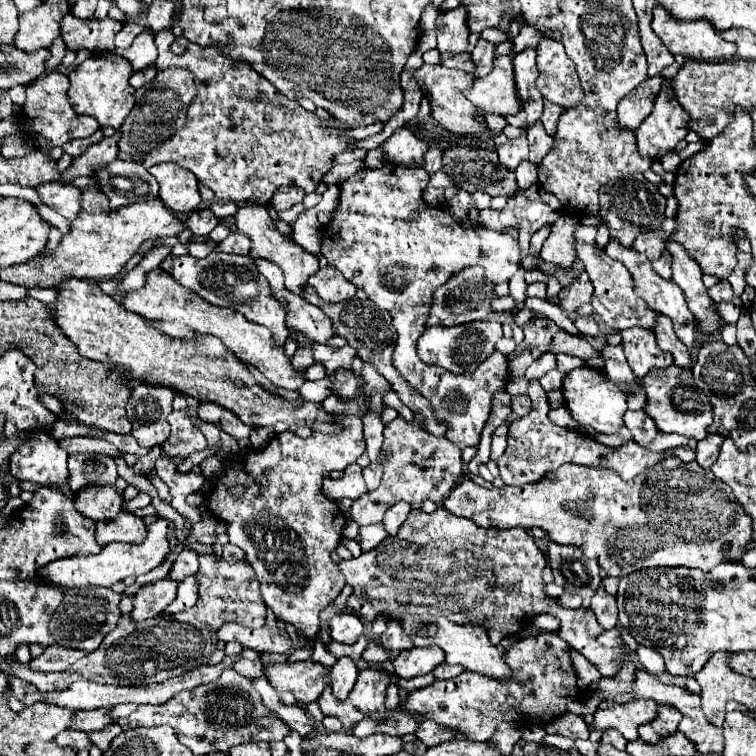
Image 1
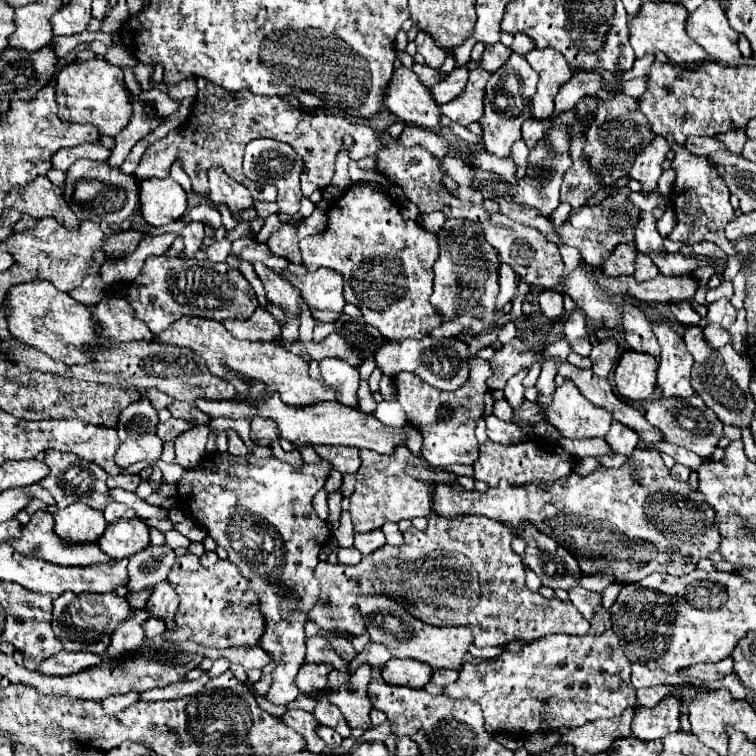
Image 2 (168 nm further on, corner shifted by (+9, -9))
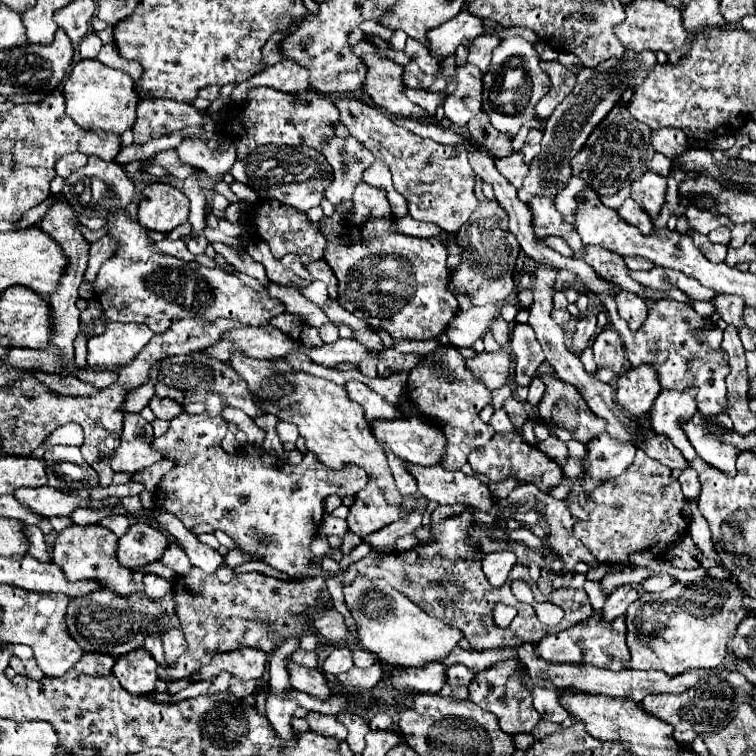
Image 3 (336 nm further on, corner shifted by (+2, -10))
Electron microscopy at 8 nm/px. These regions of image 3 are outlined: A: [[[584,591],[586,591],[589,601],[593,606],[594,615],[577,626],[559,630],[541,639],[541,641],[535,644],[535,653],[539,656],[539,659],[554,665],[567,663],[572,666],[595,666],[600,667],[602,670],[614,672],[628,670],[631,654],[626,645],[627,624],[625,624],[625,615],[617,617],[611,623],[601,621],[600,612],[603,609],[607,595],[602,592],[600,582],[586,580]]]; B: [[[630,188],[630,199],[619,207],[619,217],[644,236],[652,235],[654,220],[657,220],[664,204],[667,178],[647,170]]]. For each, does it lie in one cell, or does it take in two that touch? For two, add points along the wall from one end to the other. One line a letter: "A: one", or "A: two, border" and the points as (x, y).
A: one
B: two, border (630, 198), (646, 211), (653, 220)

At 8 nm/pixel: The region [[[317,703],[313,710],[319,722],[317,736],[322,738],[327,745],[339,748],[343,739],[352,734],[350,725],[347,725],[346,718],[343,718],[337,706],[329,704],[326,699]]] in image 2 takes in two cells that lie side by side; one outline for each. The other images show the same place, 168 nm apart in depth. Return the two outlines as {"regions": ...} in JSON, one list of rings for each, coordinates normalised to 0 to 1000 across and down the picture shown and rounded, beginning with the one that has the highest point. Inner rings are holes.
{"regions":[[[[426,925],[419,930],[414,940],[422,959],[435,960],[435,963],[442,964],[452,974],[452,978],[460,976],[466,971],[463,959],[459,959],[458,950],[454,950],[452,942],[447,935],[435,931],[431,925]]],[[[422,959],[419,964],[419,974],[426,976],[433,985],[448,989],[450,983],[454,980],[452,974],[435,960]]]]}

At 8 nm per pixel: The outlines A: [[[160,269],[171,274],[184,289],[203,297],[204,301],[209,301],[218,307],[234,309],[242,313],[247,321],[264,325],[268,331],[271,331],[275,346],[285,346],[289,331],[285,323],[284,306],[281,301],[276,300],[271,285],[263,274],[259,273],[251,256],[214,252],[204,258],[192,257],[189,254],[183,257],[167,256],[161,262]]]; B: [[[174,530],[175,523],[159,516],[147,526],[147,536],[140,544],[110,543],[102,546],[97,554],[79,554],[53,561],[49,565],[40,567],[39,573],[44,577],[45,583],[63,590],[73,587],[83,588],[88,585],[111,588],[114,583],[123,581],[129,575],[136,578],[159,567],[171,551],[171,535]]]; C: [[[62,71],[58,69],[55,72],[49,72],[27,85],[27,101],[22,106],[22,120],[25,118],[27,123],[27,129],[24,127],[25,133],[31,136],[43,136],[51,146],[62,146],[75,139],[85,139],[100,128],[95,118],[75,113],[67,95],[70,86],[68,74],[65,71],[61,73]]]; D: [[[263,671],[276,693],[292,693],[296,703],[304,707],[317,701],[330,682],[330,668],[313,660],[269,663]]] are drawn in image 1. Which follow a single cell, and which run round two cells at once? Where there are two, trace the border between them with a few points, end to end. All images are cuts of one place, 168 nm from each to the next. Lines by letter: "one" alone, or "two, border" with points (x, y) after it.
A: one
B: one
C: one
D: one

